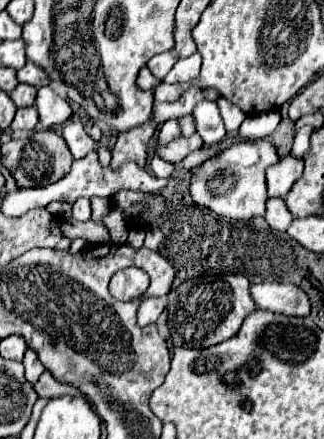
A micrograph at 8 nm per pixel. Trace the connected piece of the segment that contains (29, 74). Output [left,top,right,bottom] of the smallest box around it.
[17,61,49,87]

